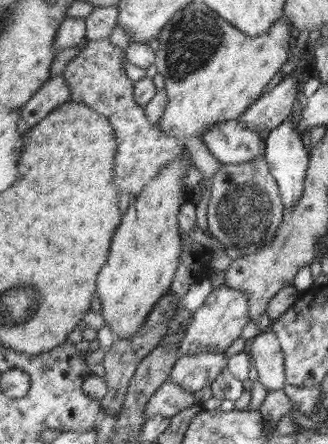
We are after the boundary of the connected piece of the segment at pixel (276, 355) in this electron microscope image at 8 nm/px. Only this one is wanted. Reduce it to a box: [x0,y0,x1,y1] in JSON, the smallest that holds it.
[249,329,286,391]

